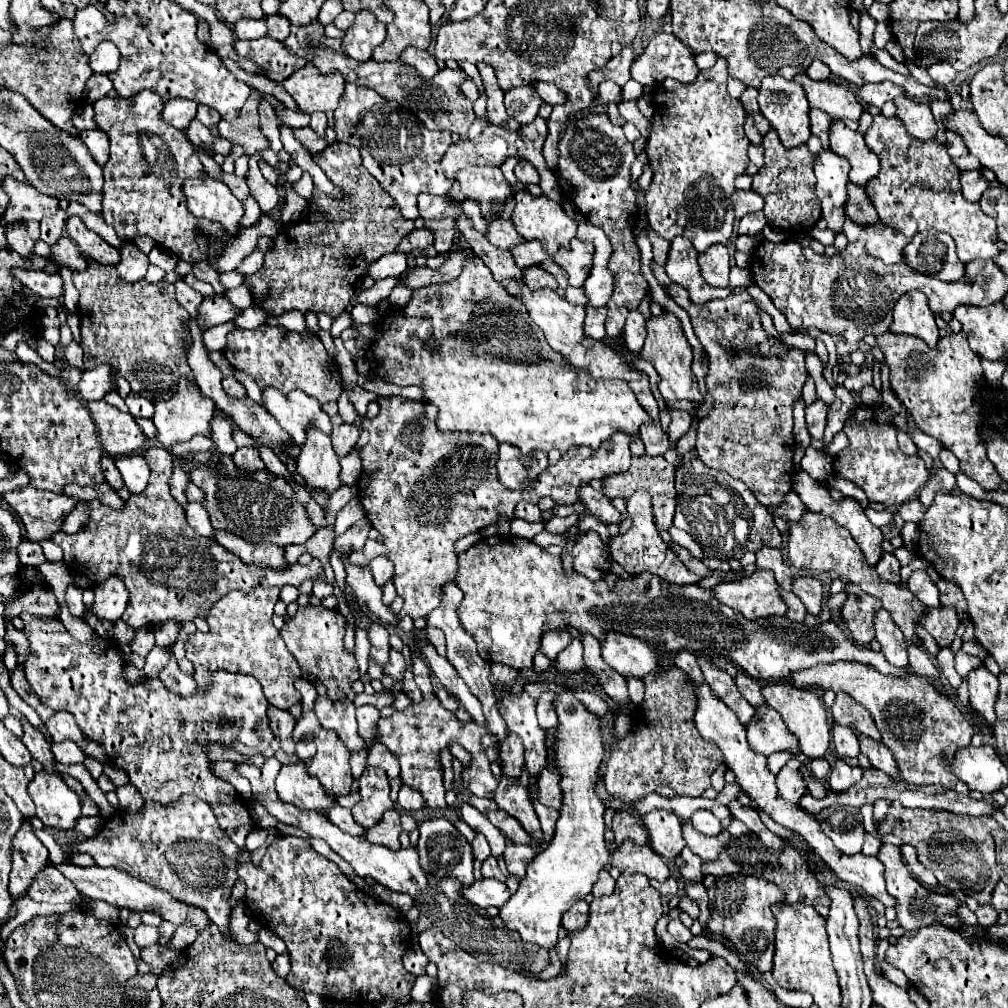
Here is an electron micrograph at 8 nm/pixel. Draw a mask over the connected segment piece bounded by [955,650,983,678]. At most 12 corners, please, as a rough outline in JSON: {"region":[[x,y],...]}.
{"region":[[955,652],[955,670],[965,678],[983,662],[977,656]]}

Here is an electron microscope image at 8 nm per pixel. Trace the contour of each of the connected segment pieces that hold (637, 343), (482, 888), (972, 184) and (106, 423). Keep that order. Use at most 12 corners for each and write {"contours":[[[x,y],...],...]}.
{"contours":[[[631,310],[623,336],[627,348],[635,354],[641,350],[647,334],[647,318]],[[483,878],[461,890],[477,908],[501,908],[511,896],[509,888]],[[979,170],[959,172],[961,194],[969,202],[979,202],[989,182]],[[103,400],[87,408],[101,448],[113,458],[143,448],[147,436],[131,414]]]}

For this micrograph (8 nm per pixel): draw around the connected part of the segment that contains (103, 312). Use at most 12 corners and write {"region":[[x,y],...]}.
{"region":[[89,262],[79,290],[85,370],[151,402],[175,394],[189,312],[167,280]]}

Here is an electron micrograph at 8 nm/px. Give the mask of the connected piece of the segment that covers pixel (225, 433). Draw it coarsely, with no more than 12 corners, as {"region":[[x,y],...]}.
{"region":[[223,414],[213,418],[211,440],[223,454],[237,450],[231,424]]}

